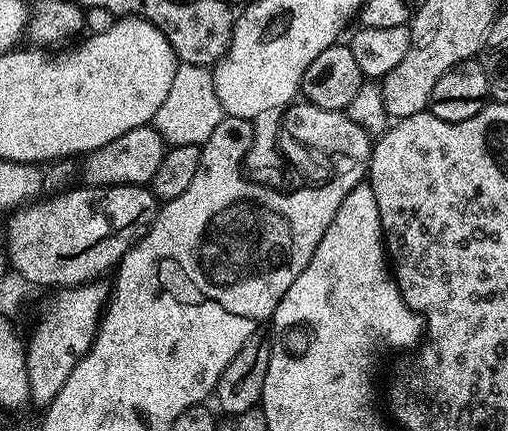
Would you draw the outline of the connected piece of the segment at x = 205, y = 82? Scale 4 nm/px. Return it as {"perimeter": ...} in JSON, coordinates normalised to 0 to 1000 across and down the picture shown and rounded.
{"perimeter":[[[354,148],[346,158],[343,195],[335,195],[335,213],[327,220],[327,232],[319,232],[319,251],[307,262],[303,290],[333,341],[394,339],[398,325],[409,320],[421,297],[429,297],[443,269],[429,232],[419,165],[402,153]]]}

